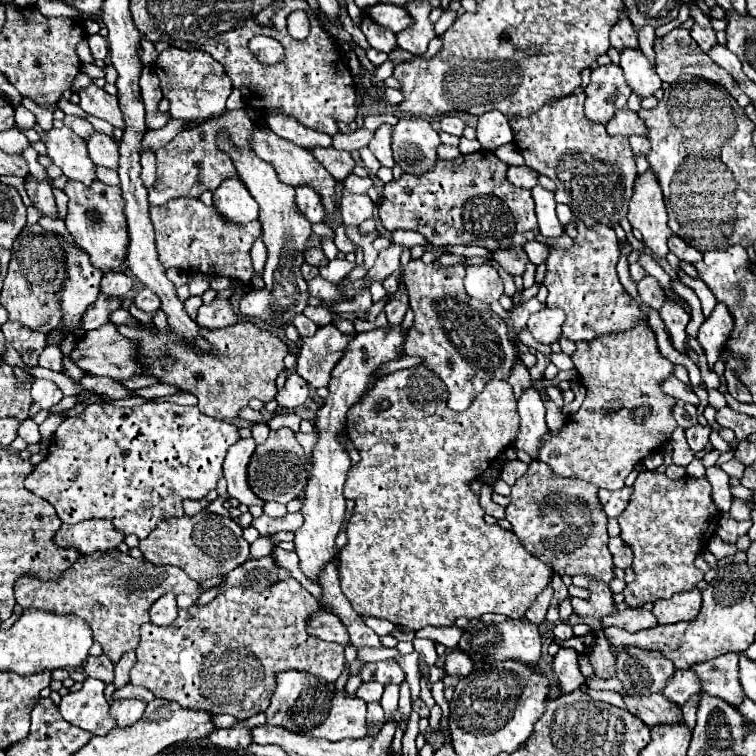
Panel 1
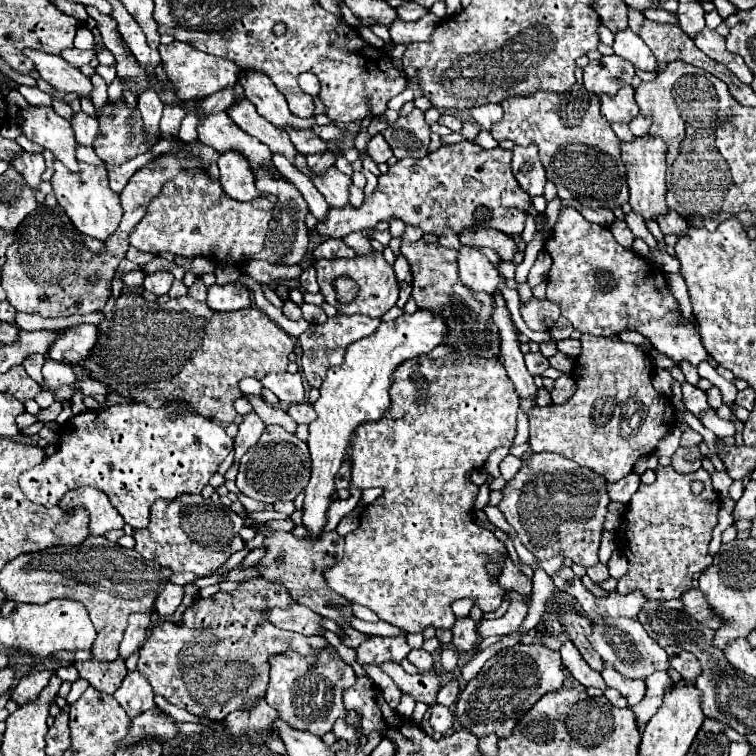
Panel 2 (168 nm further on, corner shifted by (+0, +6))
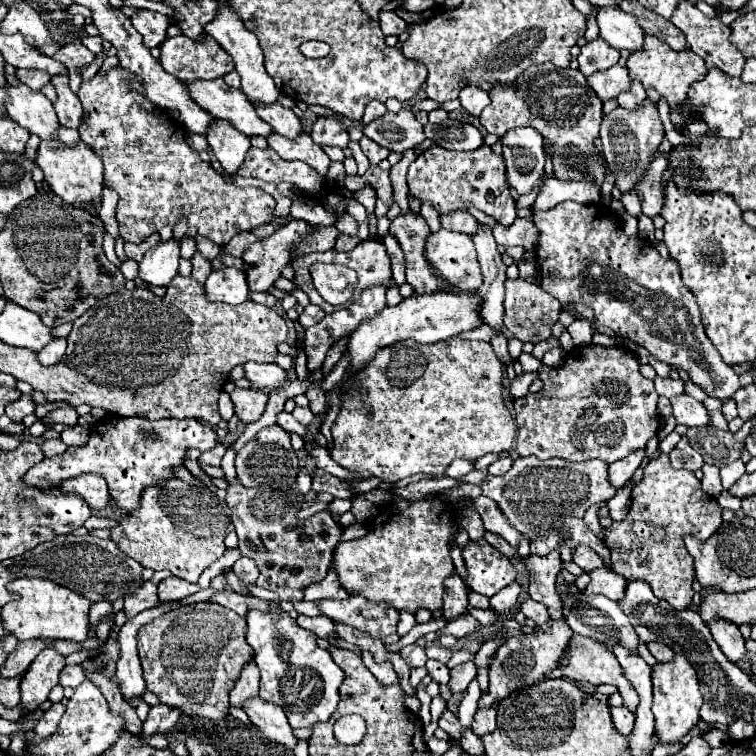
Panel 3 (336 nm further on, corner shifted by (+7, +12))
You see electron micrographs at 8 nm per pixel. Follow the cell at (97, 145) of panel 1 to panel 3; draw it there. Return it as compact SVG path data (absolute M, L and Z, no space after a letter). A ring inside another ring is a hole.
M52 76L50 82L52 82L52 86L58 94L54 108L56 108L60 124L66 126L66 128L78 128L80 122L82 122L84 110L82 110L78 96L68 86L68 76Z

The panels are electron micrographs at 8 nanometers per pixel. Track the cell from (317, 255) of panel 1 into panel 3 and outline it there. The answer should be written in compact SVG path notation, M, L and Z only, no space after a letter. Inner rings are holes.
M340 234L338 240L336 240L334 250L338 250L338 252L348 252L348 250L352 250L356 244L360 244L360 242L362 242L362 240L360 240L358 236L346 236L346 234Z

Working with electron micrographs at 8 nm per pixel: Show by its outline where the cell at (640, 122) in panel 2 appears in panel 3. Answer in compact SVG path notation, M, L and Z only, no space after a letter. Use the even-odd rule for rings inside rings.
M632 80L630 88L628 88L628 90L624 90L624 92L618 96L618 104L620 104L622 108L636 110L636 108L640 108L640 106L642 106L644 98L646 98L646 92L644 92L644 88L642 88L640 80Z

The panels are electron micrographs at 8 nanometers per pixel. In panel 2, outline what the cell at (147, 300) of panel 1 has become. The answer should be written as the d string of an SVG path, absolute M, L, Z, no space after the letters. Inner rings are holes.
M159 270L155 274L147 274L145 276L143 288L149 290L149 292L153 292L155 296L161 296L161 294L169 292L171 282L173 282L173 274L169 270Z

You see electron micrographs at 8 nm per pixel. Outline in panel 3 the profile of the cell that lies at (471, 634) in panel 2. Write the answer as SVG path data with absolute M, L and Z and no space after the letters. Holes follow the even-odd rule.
M458 574L448 576L448 580L444 582L446 590L444 590L444 616L448 620L458 618L460 614L466 614L466 606L468 606L468 588L464 584L464 580Z

